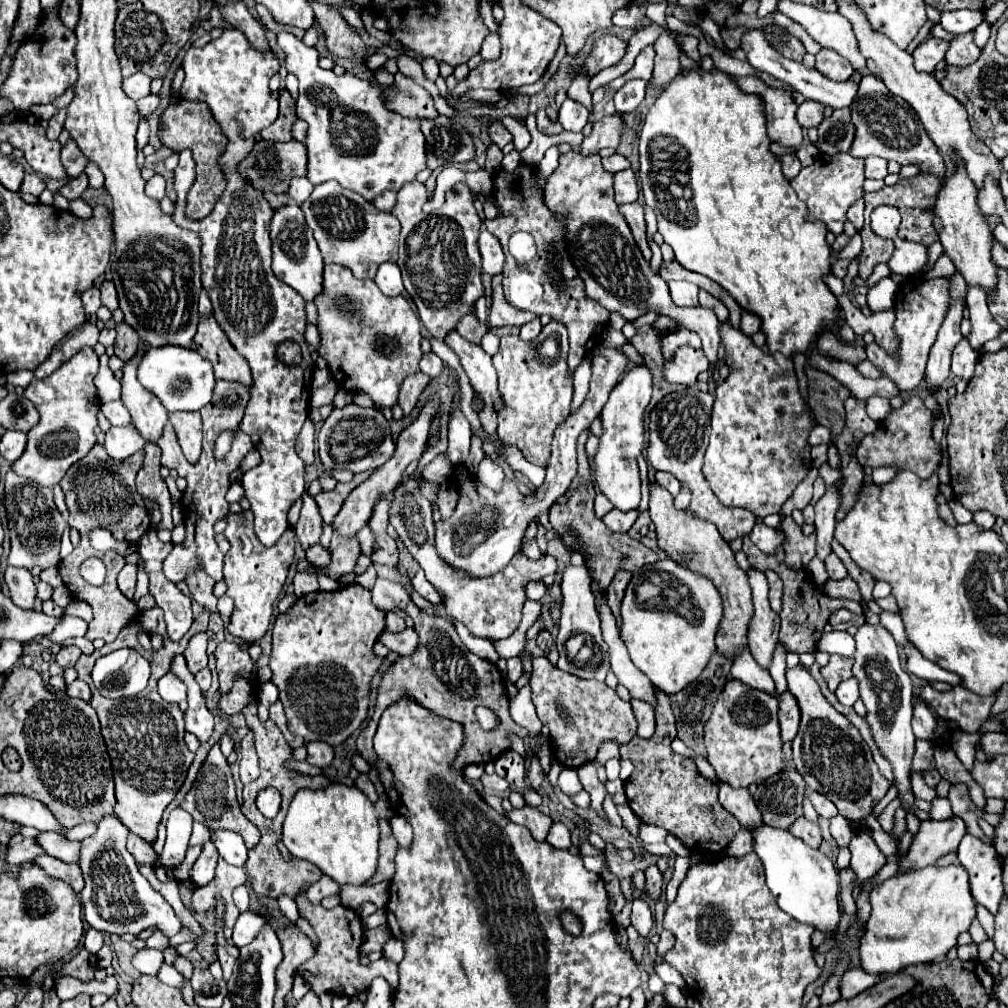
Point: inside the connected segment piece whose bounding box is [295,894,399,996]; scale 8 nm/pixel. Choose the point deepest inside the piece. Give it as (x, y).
(336, 964)

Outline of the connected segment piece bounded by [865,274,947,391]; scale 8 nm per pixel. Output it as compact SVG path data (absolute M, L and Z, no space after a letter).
M921 274L905 278L905 282L897 290L897 300L895 300L893 330L899 340L897 356L889 354L877 342L871 342L865 346L867 360L879 368L883 378L893 380L900 390L911 391L925 378L925 364L929 358L931 344L935 342L939 324L943 324L943 316L947 314L947 284L945 282L947 278L925 280Z

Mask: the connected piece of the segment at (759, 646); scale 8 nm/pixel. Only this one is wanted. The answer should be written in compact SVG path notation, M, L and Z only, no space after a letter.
M751 570L747 572L747 576L753 588L753 606L755 606L755 614L749 626L749 648L757 664L767 670L771 666L773 652L779 644L781 622L779 622L779 614L773 612L769 606L769 600L767 600L769 586L767 586L765 574Z

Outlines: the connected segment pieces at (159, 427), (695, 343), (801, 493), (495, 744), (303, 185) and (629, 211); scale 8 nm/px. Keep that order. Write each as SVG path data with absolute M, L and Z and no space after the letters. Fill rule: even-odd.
M141 344L139 352L123 366L121 400L127 406L127 410L131 412L133 426L143 434L143 438L147 442L157 442L163 432L163 426L167 424L167 410L137 380L139 356L143 356L145 348L147 348L147 344Z
M679 328L679 330L663 336L663 340L661 340L661 350L663 350L663 352L675 352L675 350L677 350L679 346L683 346L683 344L689 344L689 346L693 346L693 348L701 348L701 340L699 340L699 336L697 336L695 332L685 330L685 328Z
M811 467L806 478L795 488L793 496L783 504L783 508L781 508L781 514L783 514L783 516L791 516L793 508L803 510L803 508L809 504L809 500L811 500L813 496L813 483L817 476L818 469Z
M377 578L371 594L373 594L375 606L381 606L385 610L401 608L413 618L415 632L419 634L419 648L413 654L413 658L399 656L395 660L395 664L383 676L383 684L377 694L377 706L375 706L373 718L367 720L367 724L363 726L363 730L357 738L357 750L367 762L377 760L371 740L377 730L381 712L387 706L391 706L393 702L399 702L401 698L407 698L407 700L413 698L423 708L429 708L433 714L455 720L463 726L465 742L463 742L463 748L459 748L457 758L451 764L455 770L461 770L463 766L469 766L469 764L487 764L487 762L497 760L503 752L507 752L511 748L507 732L515 732L517 736L527 738L527 730L523 726L515 724L509 716L509 698L505 692L505 682L501 680L501 672L497 670L495 664L491 664L491 662L475 656L471 650L467 650L467 646L461 642L461 638L455 632L455 626L451 622L447 622L443 616L433 616L433 614L427 614L425 610L419 610L413 604L413 600L407 596L407 592L401 588L401 584L397 584L397 582ZM477 706L491 708L501 718L499 726L489 732L483 730L475 718Z
M295 178L295 180L291 180L287 194L295 204L303 204L309 198L311 190L313 190L313 184L307 178Z
M633 202L633 204L623 204L619 206L619 212L625 216L633 236L635 236L635 242L637 246L641 248L645 260L651 260L651 250L649 250L649 244L645 240L645 218L643 218L643 206L639 202Z

